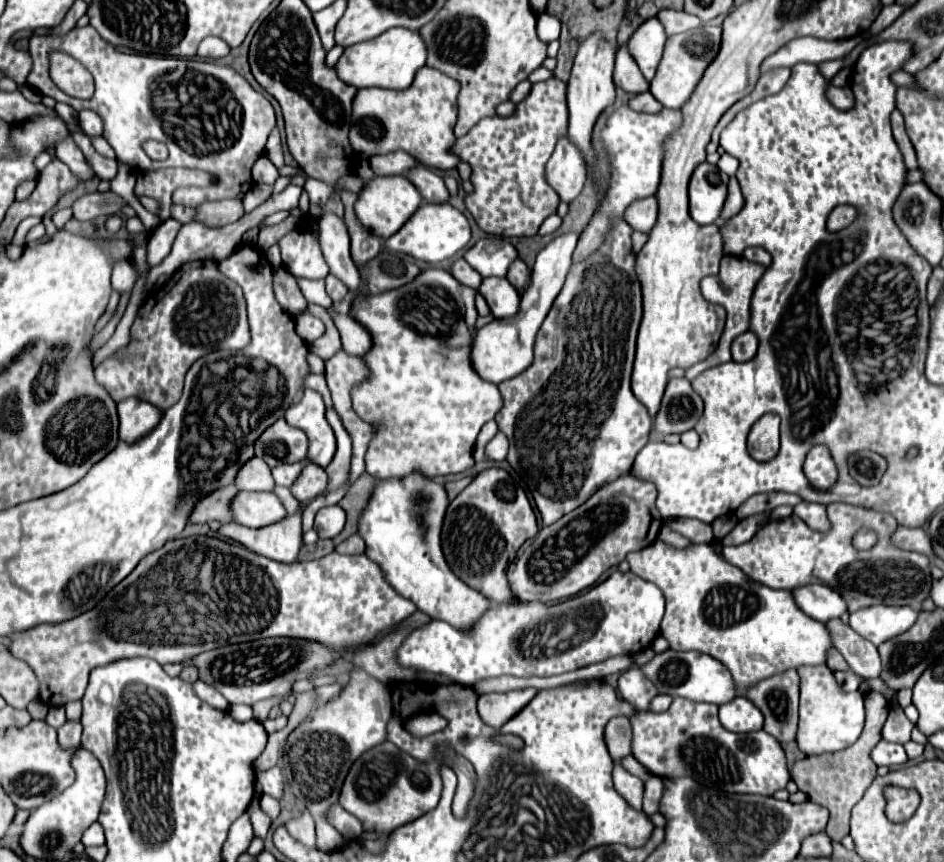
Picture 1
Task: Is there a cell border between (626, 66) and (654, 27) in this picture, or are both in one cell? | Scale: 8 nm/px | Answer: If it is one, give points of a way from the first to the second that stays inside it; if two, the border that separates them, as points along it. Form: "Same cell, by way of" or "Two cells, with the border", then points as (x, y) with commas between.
Two cells, with the border (626, 46), (630, 55), (636, 60), (642, 75), (649, 82)

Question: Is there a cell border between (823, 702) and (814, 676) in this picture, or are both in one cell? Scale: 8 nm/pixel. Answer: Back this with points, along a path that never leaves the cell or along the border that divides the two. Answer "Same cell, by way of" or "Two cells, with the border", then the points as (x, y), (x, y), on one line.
Same cell, by way of (816, 693)

